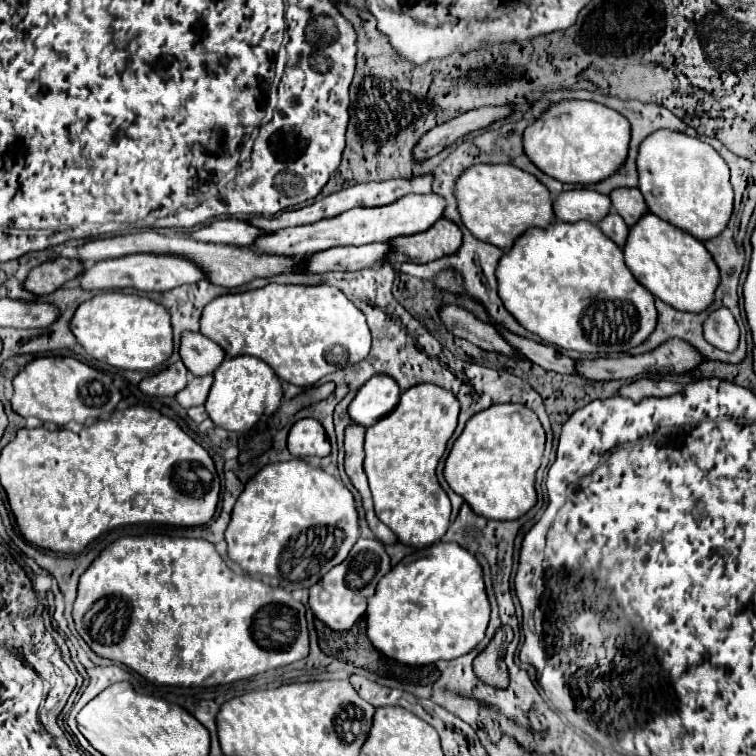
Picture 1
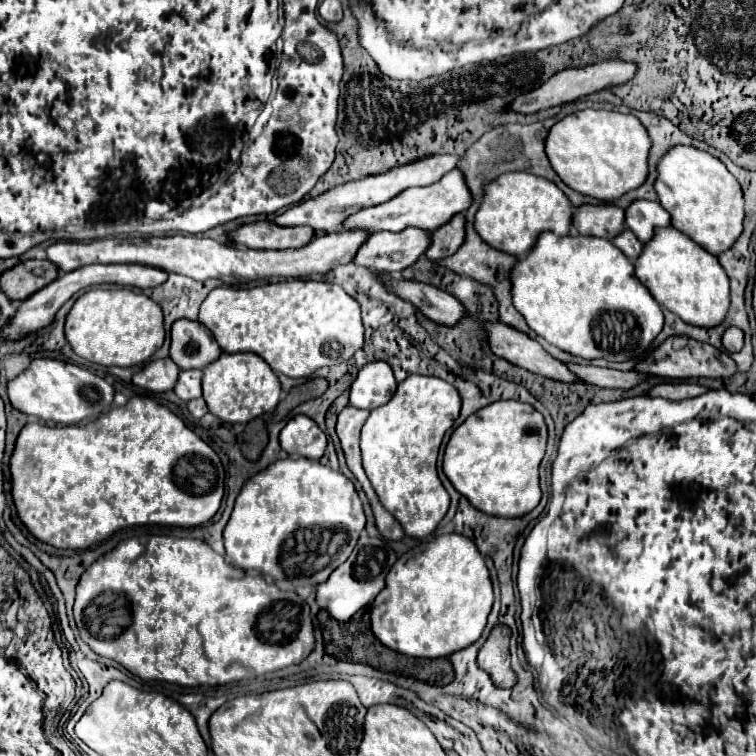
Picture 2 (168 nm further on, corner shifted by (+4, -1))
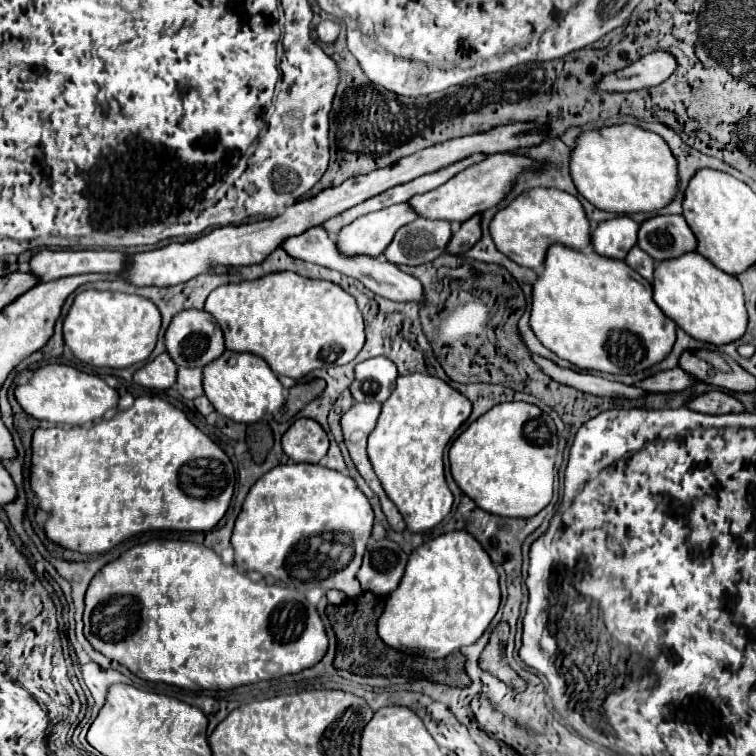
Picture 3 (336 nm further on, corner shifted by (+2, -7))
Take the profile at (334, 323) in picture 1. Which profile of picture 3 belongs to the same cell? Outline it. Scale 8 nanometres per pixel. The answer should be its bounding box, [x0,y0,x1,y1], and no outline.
[205,272,365,378]

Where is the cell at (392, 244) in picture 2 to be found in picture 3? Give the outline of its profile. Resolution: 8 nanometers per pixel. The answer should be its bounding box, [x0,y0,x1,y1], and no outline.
[383,218,451,266]

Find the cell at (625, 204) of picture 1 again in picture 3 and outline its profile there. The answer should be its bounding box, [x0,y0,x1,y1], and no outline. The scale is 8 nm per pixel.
[637,216,697,262]

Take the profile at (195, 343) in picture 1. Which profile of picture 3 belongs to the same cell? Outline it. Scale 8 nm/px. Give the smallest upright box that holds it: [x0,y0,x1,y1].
[165,308,225,368]

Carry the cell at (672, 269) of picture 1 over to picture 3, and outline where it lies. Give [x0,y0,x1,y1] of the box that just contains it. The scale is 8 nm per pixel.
[653,252,749,346]

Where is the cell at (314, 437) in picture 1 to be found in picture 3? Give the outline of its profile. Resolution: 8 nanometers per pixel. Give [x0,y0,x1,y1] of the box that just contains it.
[283,418,329,464]

